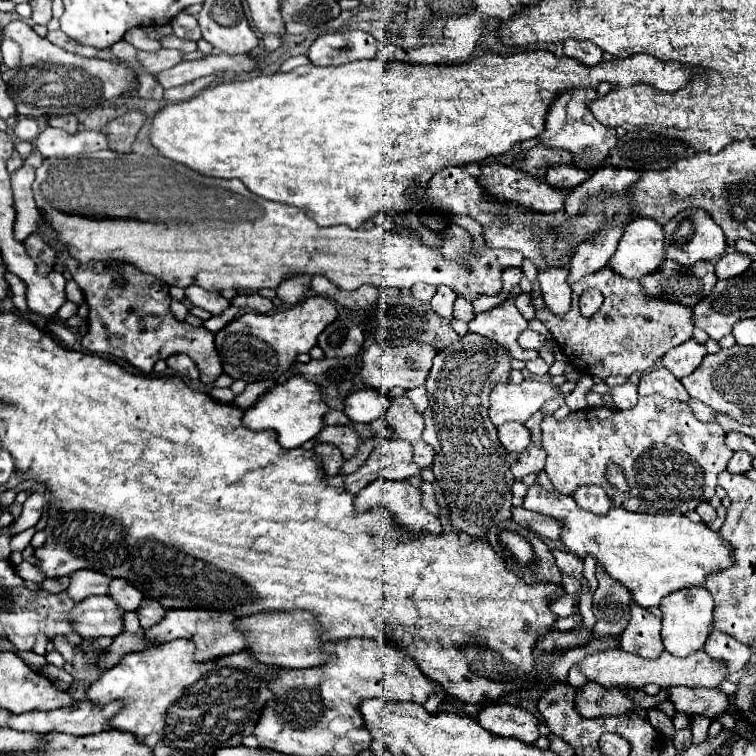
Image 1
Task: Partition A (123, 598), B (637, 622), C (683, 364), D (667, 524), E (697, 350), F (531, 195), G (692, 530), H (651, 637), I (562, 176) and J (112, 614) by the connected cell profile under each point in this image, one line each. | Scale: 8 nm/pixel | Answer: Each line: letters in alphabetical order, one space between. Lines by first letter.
A
B H
C E
D G
F
I
J

